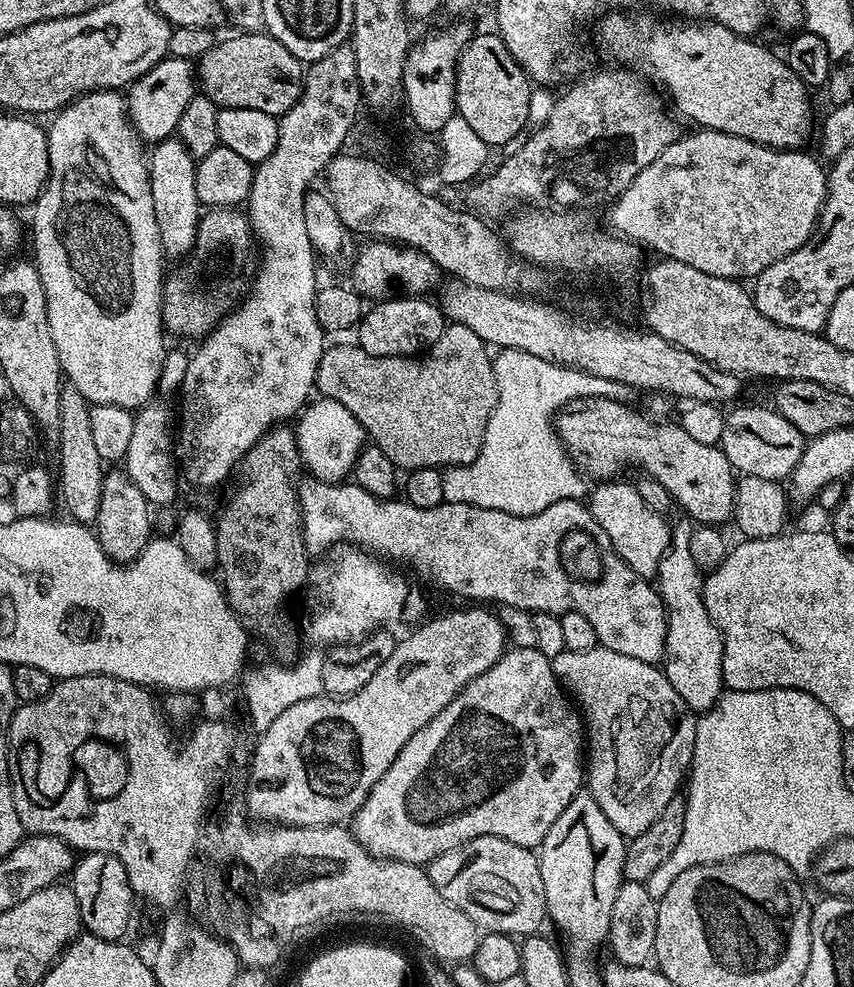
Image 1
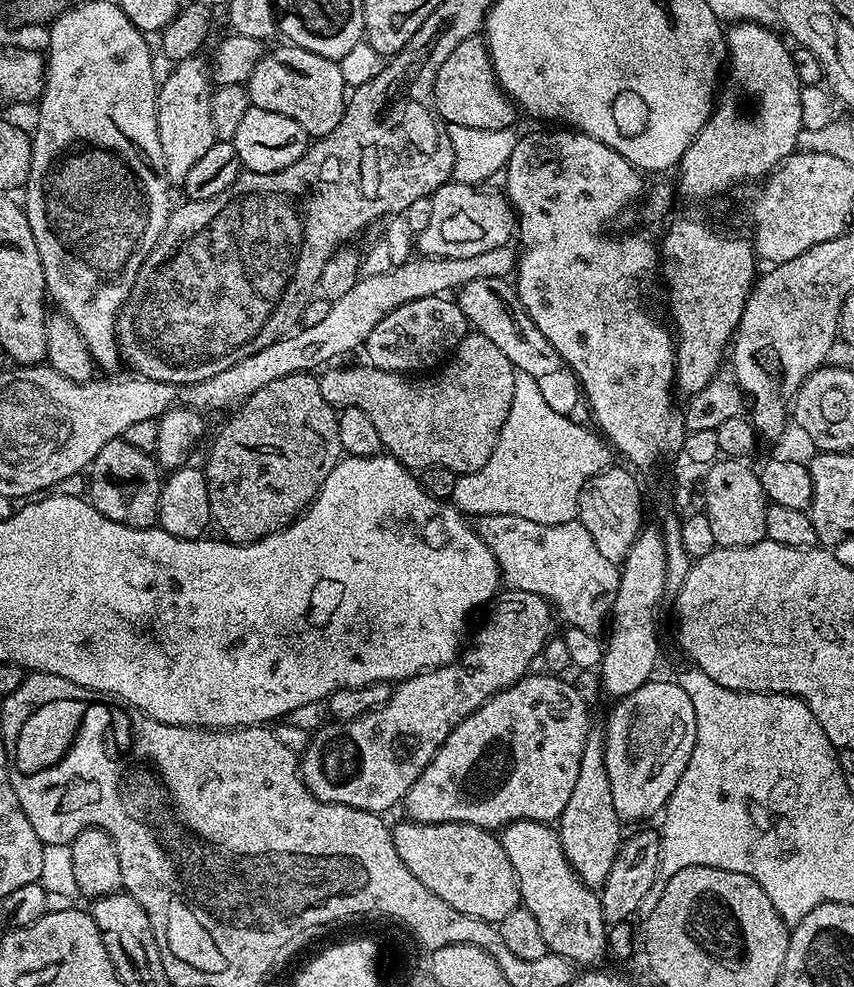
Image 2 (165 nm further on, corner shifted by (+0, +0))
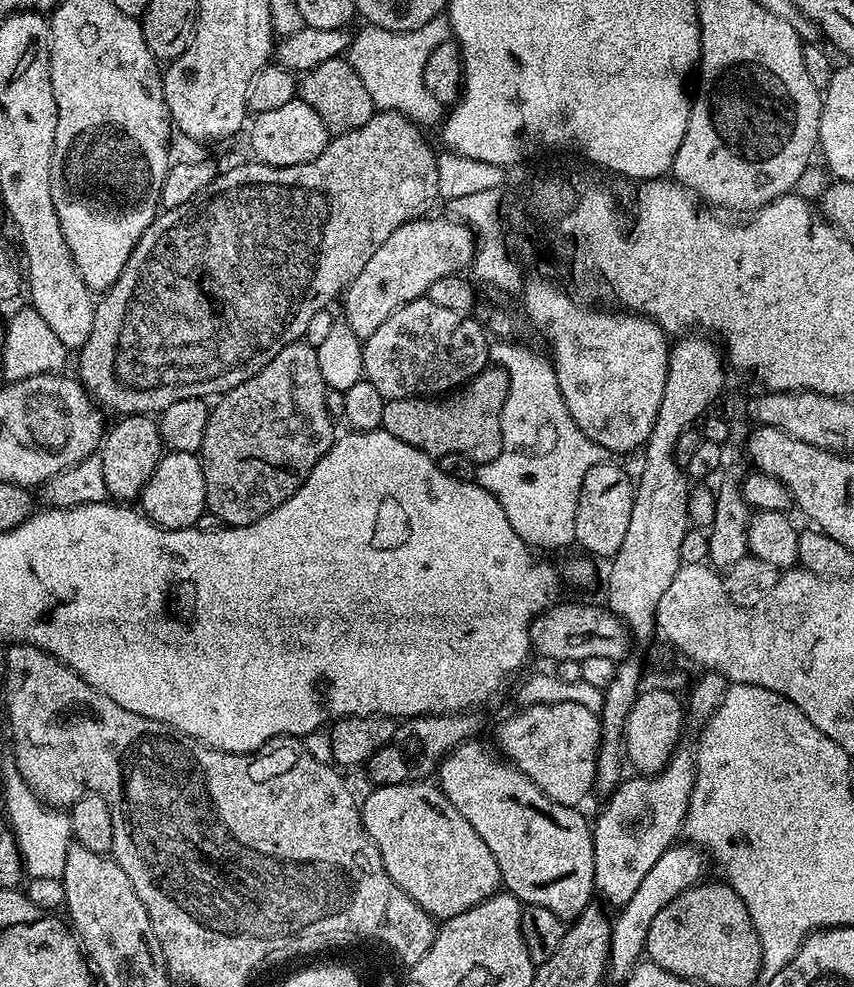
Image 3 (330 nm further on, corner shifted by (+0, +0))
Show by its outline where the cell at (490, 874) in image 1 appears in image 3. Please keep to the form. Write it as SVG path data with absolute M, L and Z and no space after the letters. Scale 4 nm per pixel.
M409 782L406 784L381 784L373 787L372 793L362 800L360 817L368 837L382 854L386 874L398 885L422 910L426 910L437 921L443 922L478 906L501 891L502 881L498 862L490 854L490 846L478 838L478 830L462 818L458 809L445 798L444 793L432 782Z

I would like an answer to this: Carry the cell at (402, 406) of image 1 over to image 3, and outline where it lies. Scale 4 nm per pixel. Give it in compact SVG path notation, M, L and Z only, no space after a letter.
M489 366L468 383L439 398L387 401L382 414L383 431L433 458L462 454L477 466L485 464L498 458L502 450L502 406L509 386L508 371Z

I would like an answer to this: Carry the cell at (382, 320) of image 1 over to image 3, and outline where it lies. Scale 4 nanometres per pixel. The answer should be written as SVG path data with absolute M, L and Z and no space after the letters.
M426 298L411 300L406 306L394 310L394 314L390 314L390 318L386 318L386 322L382 322L382 326L378 326L378 330L374 330L374 334L370 334L363 341L363 379L370 381L374 390L378 390L378 394L384 396L385 401L436 398L459 388L490 364L489 333L481 321L480 325L478 321L472 319L471 315L454 314L454 310L434 306L434 302Z

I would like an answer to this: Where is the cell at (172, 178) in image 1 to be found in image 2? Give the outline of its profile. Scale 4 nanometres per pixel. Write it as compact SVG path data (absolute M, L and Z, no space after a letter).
M199 55L189 60L179 61L168 77L161 79L156 93L156 117L158 118L158 142L162 142L162 158L164 159L164 175L169 185L183 185L186 174L210 150L210 146L218 143L214 122L210 118L212 105L212 89L214 87L206 64L200 61Z

